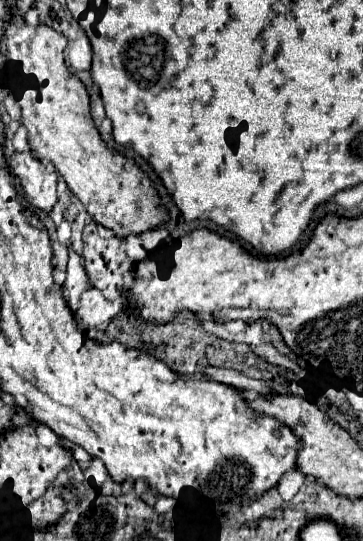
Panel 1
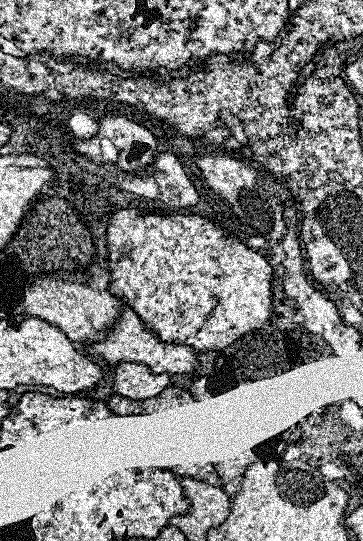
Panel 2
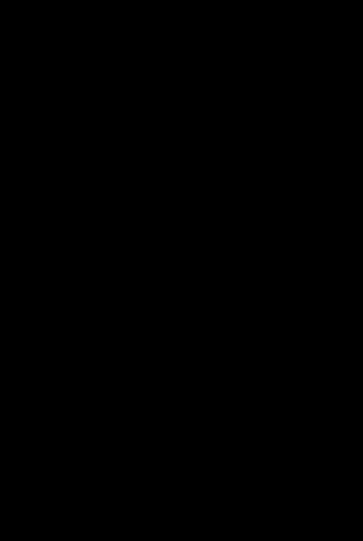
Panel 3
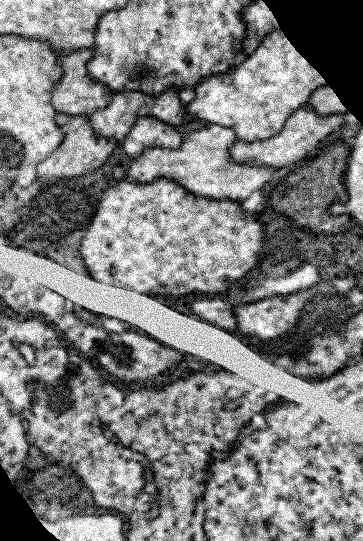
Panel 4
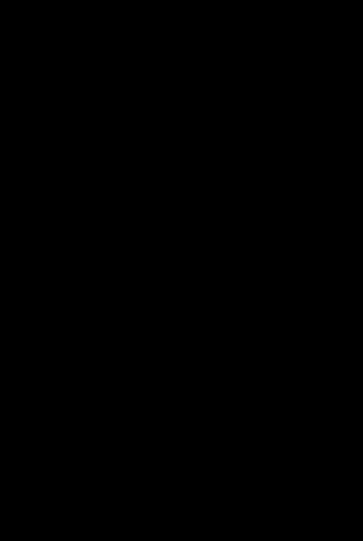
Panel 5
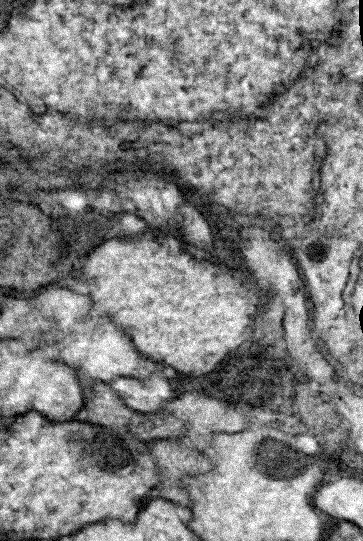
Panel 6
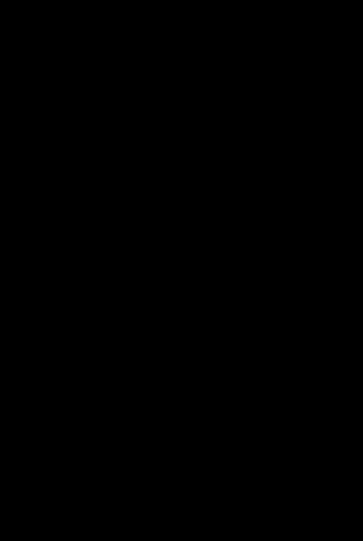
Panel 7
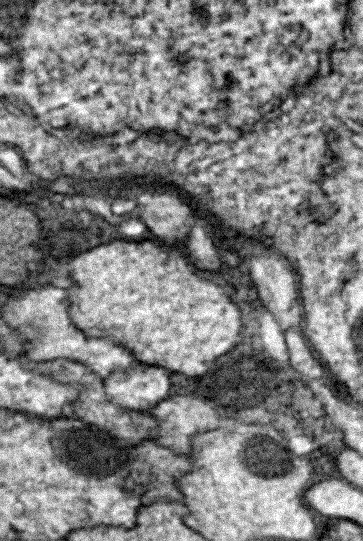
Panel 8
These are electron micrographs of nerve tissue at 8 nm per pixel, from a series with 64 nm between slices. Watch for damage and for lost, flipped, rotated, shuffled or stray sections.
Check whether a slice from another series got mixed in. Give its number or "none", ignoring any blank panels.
1

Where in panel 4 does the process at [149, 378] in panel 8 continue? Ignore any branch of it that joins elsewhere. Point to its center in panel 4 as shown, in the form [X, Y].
[145, 131]

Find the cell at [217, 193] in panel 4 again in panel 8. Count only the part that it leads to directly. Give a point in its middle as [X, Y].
[38, 313]

